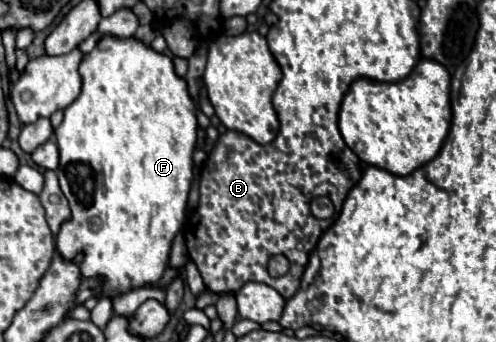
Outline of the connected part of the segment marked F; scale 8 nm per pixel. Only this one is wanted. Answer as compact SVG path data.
M106 35L96 45L96 49L92 53L84 55L84 61L80 63L80 77L82 77L82 93L70 107L64 109L64 121L56 127L56 141L58 141L58 149L60 149L60 167L58 167L56 175L60 181L60 189L62 189L64 197L68 199L68 205L70 205L70 219L66 219L62 223L54 241L56 241L56 251L64 261L72 263L78 255L82 255L82 261L80 261L82 277L84 279L92 279L92 277L100 279L102 297L108 297L110 301L114 301L116 297L126 295L132 289L140 289L144 285L158 283L164 275L164 269L168 267L172 241L184 223L188 193L190 193L190 185L194 181L192 153L196 147L196 127L198 127L196 103L188 95L186 81L174 73L172 59L162 55L162 53L152 51L150 47L144 47L140 41L136 41L132 37L130 39L118 39L118 37Z

